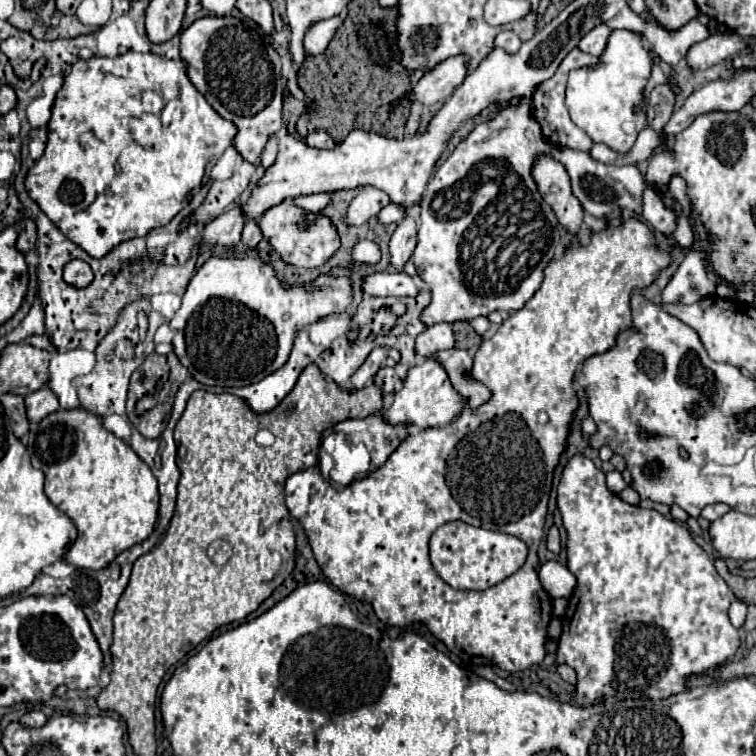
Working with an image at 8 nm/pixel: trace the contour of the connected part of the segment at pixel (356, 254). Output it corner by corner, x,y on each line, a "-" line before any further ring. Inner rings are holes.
362,240
356,244
354,252
352,252
354,262
368,262
368,264
376,264
380,260
380,248
372,242
372,240

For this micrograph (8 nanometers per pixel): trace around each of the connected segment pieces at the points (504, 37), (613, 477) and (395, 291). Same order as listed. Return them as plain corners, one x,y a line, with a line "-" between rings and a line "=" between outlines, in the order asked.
500,32
498,36
496,36
496,40
494,40
494,46
498,46
498,48
502,48
502,50
506,50
508,54
516,54
518,52
518,48
520,48
520,38
514,34
514,32
=
612,470
612,472
608,472
608,474
606,474
606,486
608,486
608,490
610,490
610,492
620,494
628,484
624,482
624,478
622,478
622,474
620,474
620,472
=
374,272
362,278
362,292
368,296
416,296
418,286
406,272

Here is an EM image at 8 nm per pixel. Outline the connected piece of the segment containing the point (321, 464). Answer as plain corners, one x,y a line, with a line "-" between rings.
322,448
318,450
318,468
320,468
320,472
322,472
324,478
328,478
328,470
334,468
334,460

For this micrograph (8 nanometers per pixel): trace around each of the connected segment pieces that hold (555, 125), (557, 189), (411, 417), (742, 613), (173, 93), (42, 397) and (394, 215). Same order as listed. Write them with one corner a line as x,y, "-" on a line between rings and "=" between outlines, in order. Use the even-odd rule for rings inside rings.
574,48
574,50
568,52
568,56
562,60
562,64
558,66
556,74
554,74
552,78
548,78
546,82
542,82
542,84
536,88
536,92
534,92
532,98
538,98
538,102
534,100
534,104
538,104
538,106
536,106
538,124
540,124
540,128
542,128
544,138
546,138
552,146
556,146
556,148
572,148
572,150
582,150
582,152
588,152
588,150
592,148
594,142
590,140
590,136
588,136
584,130
580,130
580,128
570,120
570,116
568,116
568,108
566,108
566,104
564,104
564,90
566,90
566,80
568,80
568,72
570,72
570,70
576,70
576,68
582,68
582,66
594,66
594,64
598,64
598,62
600,62
598,56
586,54
586,52
578,50
578,48
=
548,156
538,158
532,176
538,184
542,198
552,206
558,222
570,232
578,234
584,218
584,210
570,190
570,178
566,168
=
426,358
424,364
414,366
414,368
408,370
402,390
394,394
392,406
388,410
384,410
382,416
388,424
394,424
394,426
396,424
406,424
406,426
414,424
418,428
438,428
438,426
450,424
452,418
462,408
464,408
464,400
452,388
444,368
434,358
=
736,600
736,602
732,602
732,606
730,606
730,622
736,626
736,628
740,628
742,624
744,624
744,620
746,620
746,604
744,602
740,602
740,600
=
126,52
116,58
104,58
104,56
92,56
90,60
78,60
70,74
64,78
64,86
58,90
54,106
52,106
52,118
48,122
48,142
46,150
40,160
34,162
34,166
28,170
26,176
26,190
34,202
42,208
42,212
78,246
82,246
90,256
102,258
108,254
114,246
118,246
124,240
146,236
152,228
168,224
192,198
192,190
202,184
204,170
208,162
216,162
222,152
232,144
236,136
236,126
230,120
224,120
208,102
206,98
192,86
192,82
186,76
186,64
182,60
168,60
164,56
146,52
=
42,386
40,390
28,394
24,398
24,404
26,404
26,415
30,422
40,422
42,418
46,418
46,414
52,414
54,410
58,410
58,398
52,394
48,386
=
388,204
378,213
378,220
383,224
399,224
404,217
405,210
402,206
398,206
398,204

